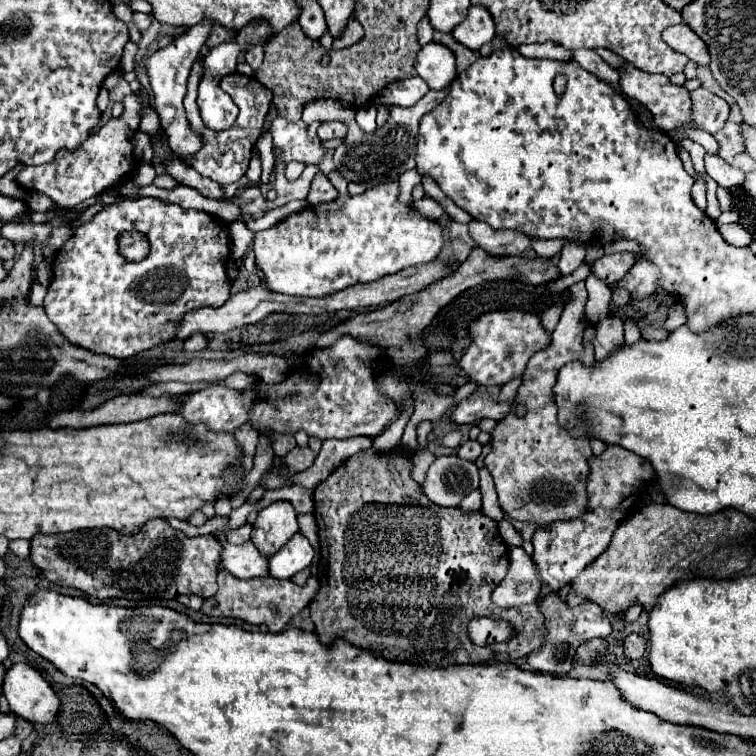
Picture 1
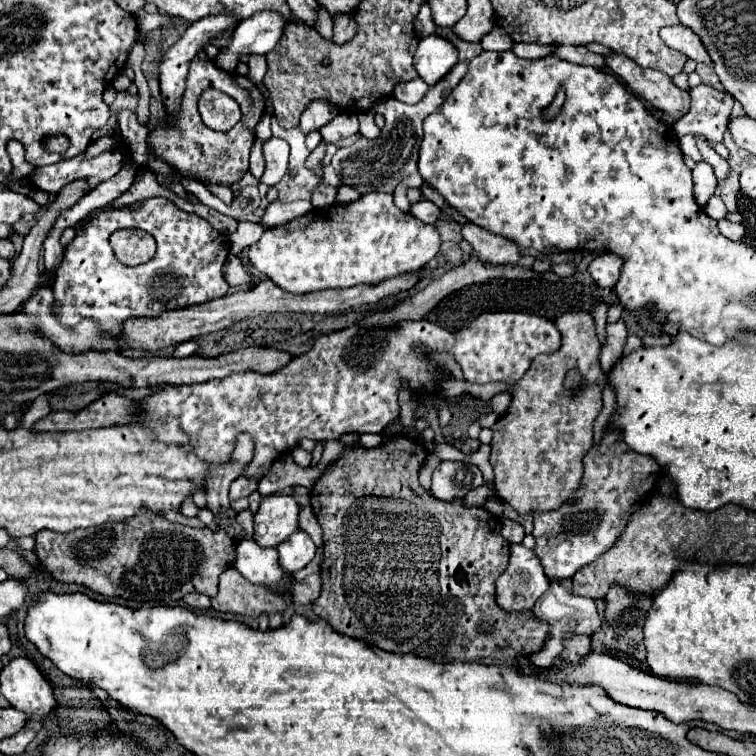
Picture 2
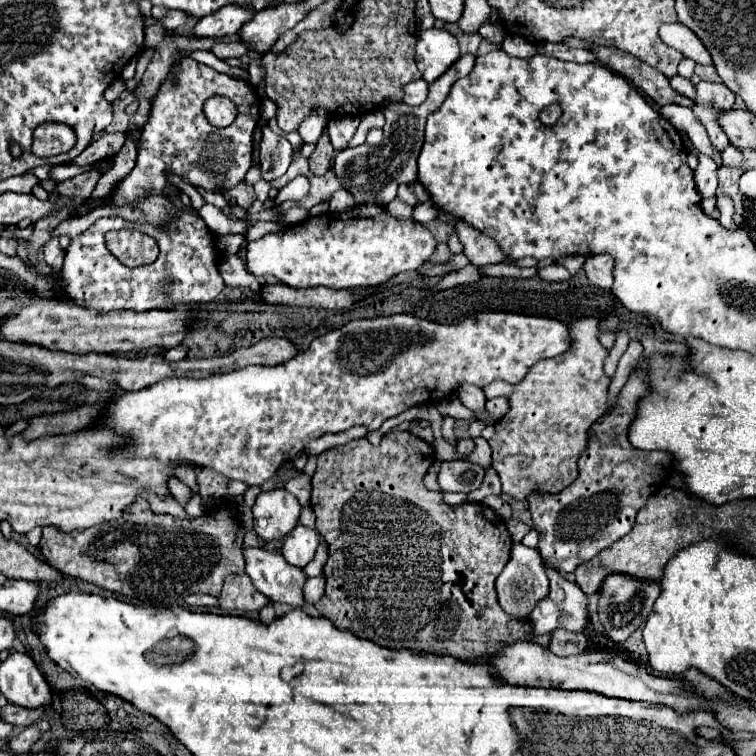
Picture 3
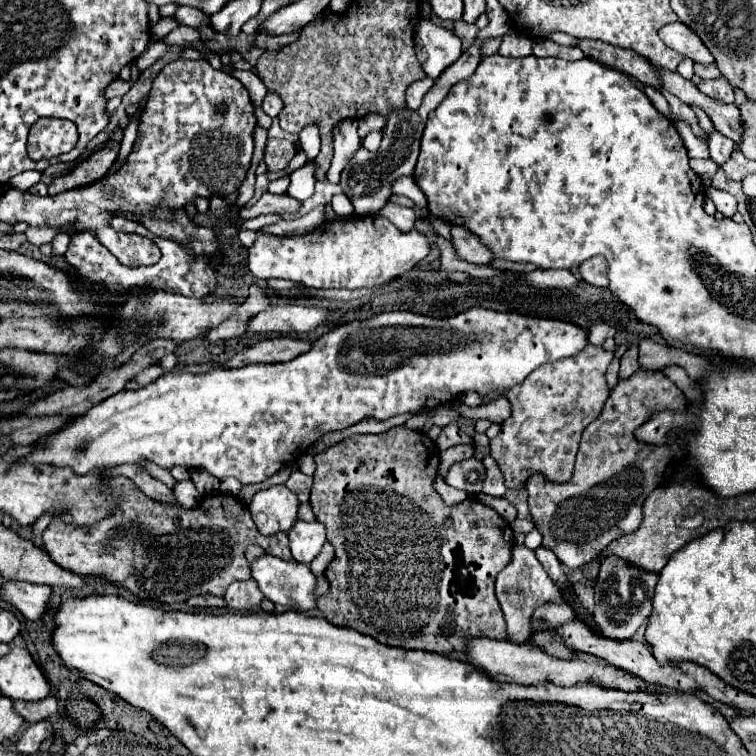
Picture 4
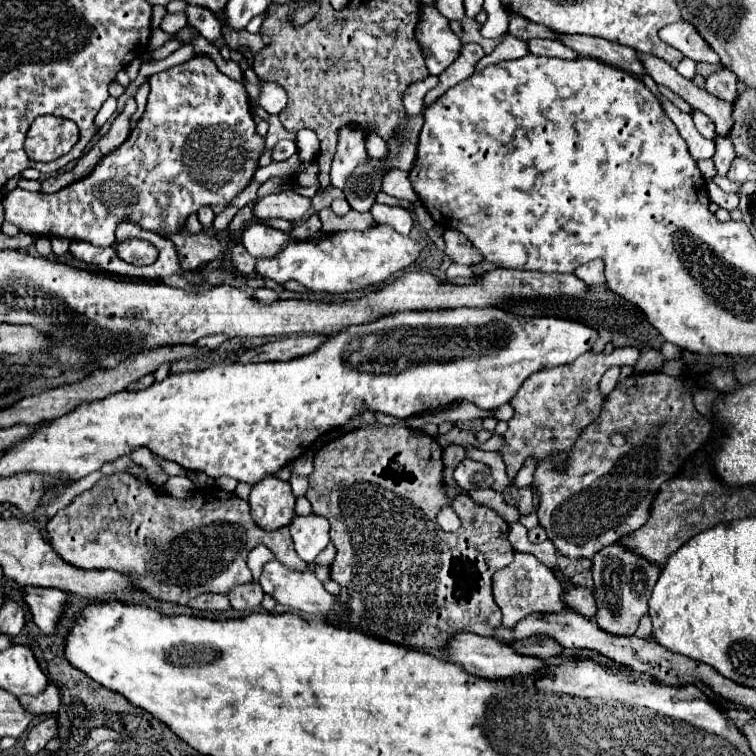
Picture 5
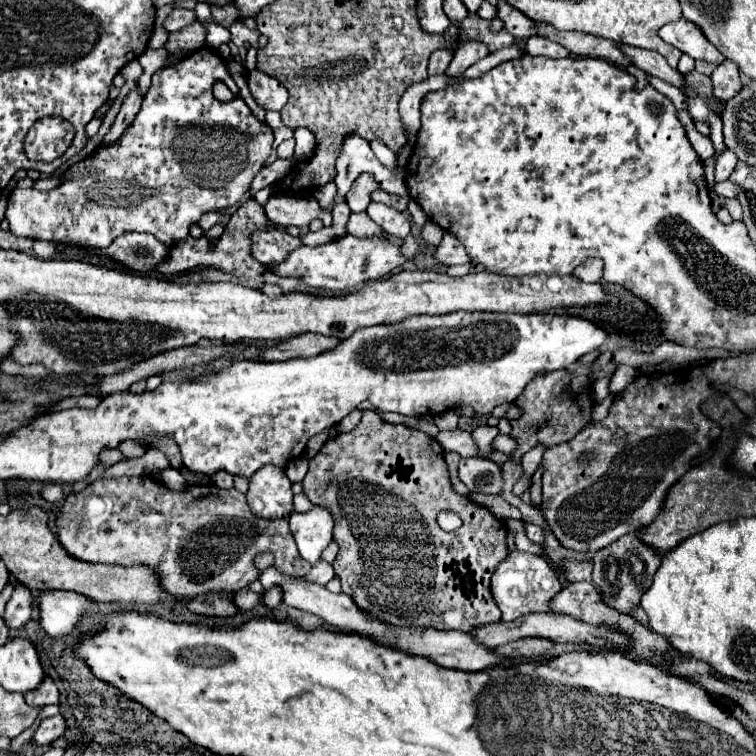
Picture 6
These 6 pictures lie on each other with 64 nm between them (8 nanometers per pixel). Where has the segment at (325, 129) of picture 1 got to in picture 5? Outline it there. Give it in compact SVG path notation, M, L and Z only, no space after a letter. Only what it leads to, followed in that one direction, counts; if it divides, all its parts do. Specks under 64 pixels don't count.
M358 126L342 128L338 136L338 150L336 150L332 172L330 172L332 186L344 190L348 176L352 176L352 172L360 164L366 164L368 160L370 160L370 154L366 150L366 138L360 132L360 128Z

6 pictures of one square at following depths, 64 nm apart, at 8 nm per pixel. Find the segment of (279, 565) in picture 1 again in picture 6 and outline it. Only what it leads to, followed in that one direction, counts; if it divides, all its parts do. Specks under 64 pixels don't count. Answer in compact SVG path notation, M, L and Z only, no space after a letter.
M312 506L308 512L290 514L290 530L298 544L298 552L310 564L320 560L324 548L332 542L332 514L326 508Z

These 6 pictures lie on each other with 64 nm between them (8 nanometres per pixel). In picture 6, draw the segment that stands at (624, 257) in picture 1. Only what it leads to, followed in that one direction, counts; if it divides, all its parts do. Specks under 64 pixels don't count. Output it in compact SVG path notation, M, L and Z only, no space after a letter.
M588 258L584 264L580 264L574 270L574 276L582 282L600 282L602 280L602 260L600 258Z

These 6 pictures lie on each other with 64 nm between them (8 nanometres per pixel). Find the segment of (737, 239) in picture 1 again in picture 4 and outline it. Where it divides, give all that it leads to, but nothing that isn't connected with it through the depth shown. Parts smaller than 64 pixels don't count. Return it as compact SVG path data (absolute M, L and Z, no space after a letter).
M708 186L706 196L716 204L718 212L722 212L726 218L732 218L732 214L736 212L736 198L724 190L718 190L714 186Z

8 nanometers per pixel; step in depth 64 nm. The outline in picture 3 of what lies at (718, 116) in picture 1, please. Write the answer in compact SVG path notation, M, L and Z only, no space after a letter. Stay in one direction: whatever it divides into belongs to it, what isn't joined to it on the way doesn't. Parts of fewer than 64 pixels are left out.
M698 82L696 84L696 94L698 96L696 96L694 114L706 126L714 150L718 154L722 154L722 150L730 146L730 140L716 122L716 110L718 108L730 108L734 104L734 92L728 86L724 86L722 82L720 84Z

